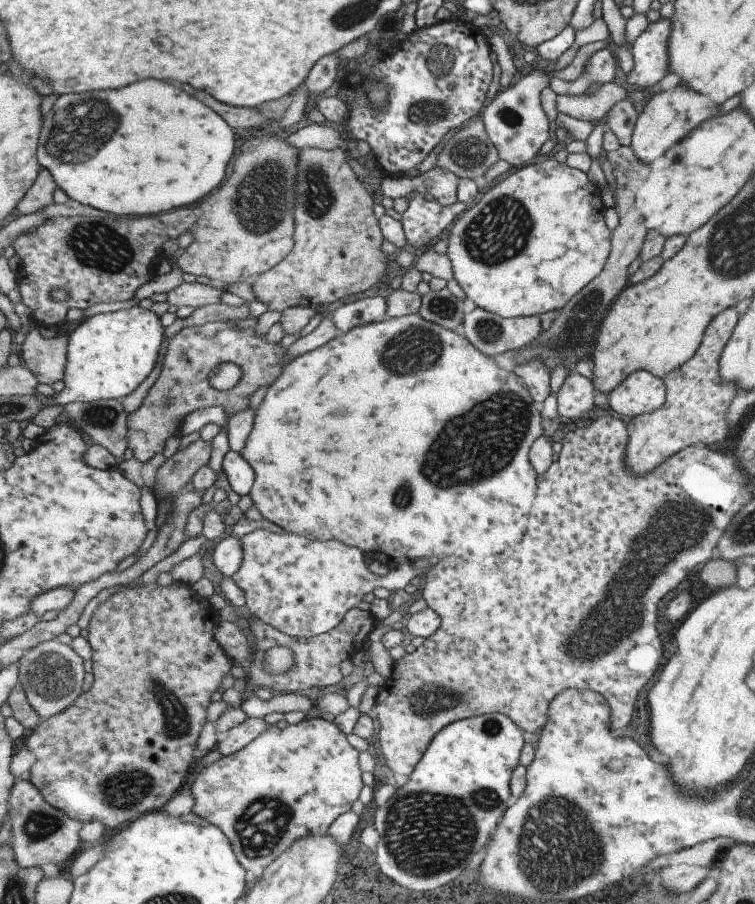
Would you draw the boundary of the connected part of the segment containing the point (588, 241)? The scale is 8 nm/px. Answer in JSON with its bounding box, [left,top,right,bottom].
[447,160,609,318]

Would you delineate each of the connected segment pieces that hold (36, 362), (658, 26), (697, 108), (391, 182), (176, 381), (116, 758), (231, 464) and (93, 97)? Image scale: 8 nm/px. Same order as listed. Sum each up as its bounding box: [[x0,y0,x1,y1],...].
[[23,322,69,384],[627,18,673,88],[631,84,719,164],[381,166,461,208],[129,322,285,464],[27,580,233,828],[223,450,257,496],[39,80,237,218]]

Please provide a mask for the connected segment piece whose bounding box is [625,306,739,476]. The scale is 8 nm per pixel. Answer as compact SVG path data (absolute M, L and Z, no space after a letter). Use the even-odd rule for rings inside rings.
M735 306L717 314L707 326L697 352L683 366L675 368L663 378L663 384L667 388L663 406L659 406L659 410L651 414L641 414L633 418L625 446L625 466L629 472L645 476L683 448L715 446L723 442L729 430L727 410L731 408L731 402L737 396L737 386L733 382L723 382L719 374L719 358L737 322L739 316Z

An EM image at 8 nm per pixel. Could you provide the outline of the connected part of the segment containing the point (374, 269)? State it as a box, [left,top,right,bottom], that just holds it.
[253,148,391,314]

